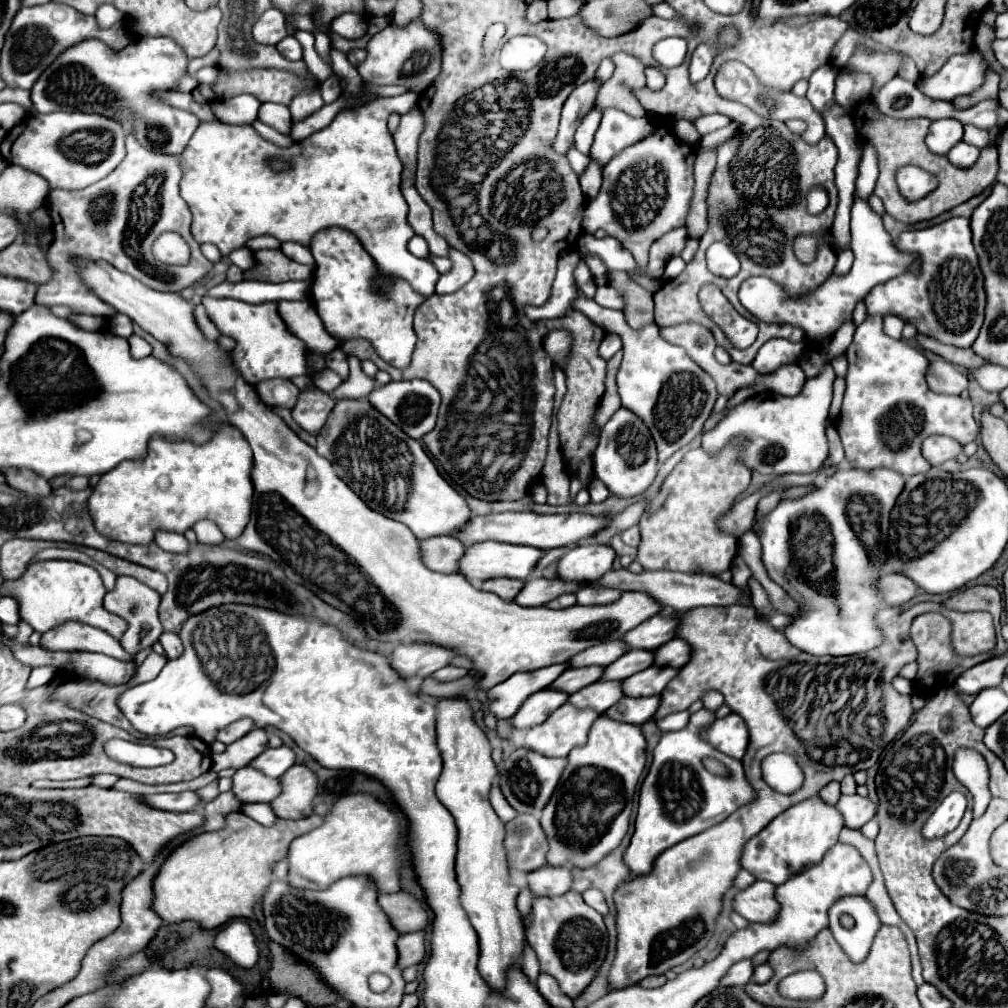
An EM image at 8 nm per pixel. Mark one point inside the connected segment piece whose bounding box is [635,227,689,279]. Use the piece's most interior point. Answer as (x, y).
(671, 244)

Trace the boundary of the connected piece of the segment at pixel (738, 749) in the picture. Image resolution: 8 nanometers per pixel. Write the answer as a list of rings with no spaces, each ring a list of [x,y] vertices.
[[[731,713],[725,719],[717,719],[717,723],[713,723],[703,735],[715,749],[735,759],[743,759],[749,745],[747,725],[737,713]]]

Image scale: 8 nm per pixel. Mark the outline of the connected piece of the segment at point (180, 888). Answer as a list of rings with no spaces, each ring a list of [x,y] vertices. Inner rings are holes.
[[[241,811],[231,813],[223,831],[191,837],[169,855],[153,881],[155,911],[165,923],[193,919],[201,923],[203,929],[217,929],[237,917],[251,919],[257,901],[273,879],[273,863],[287,855],[295,837],[309,833],[323,821],[325,817],[311,815],[297,821],[279,819],[275,825],[263,827]]]

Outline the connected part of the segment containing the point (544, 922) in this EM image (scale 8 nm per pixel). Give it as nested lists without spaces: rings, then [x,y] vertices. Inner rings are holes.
[[[577,891],[553,899],[535,897],[533,909],[527,917],[525,935],[531,949],[537,953],[541,971],[555,977],[561,991],[571,999],[577,999],[591,985],[607,955],[607,929],[603,917],[591,909]]]

